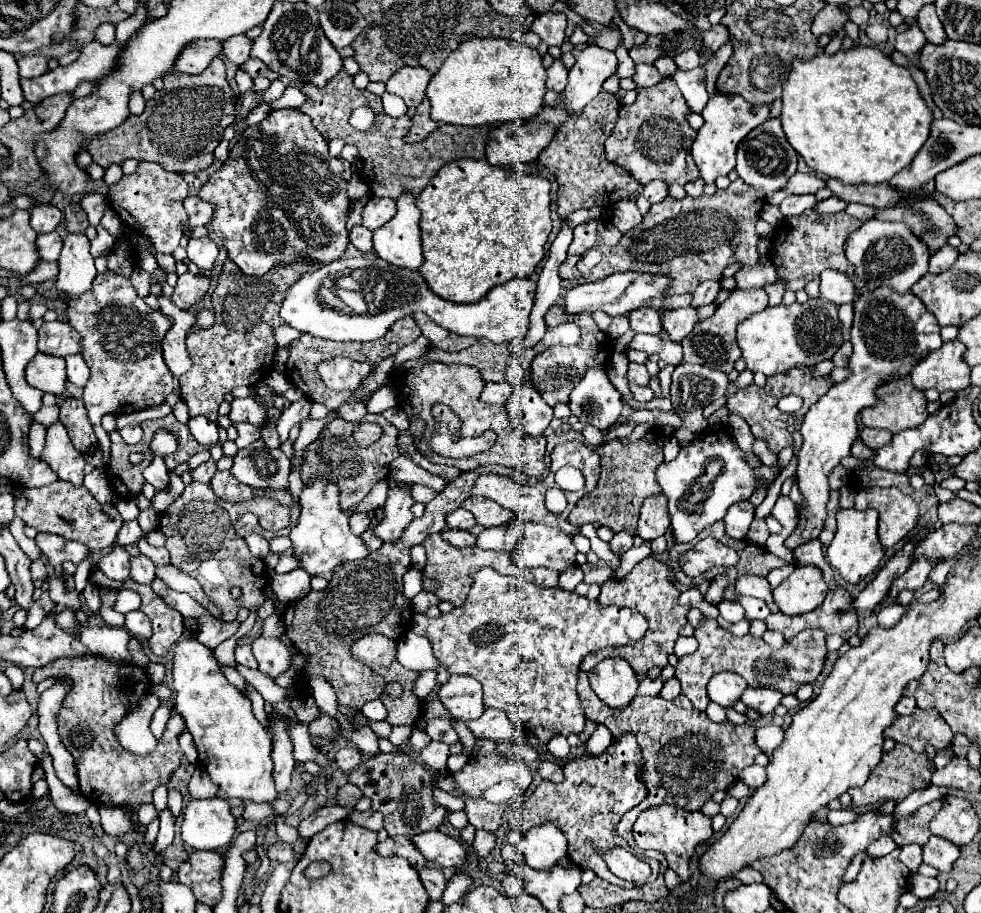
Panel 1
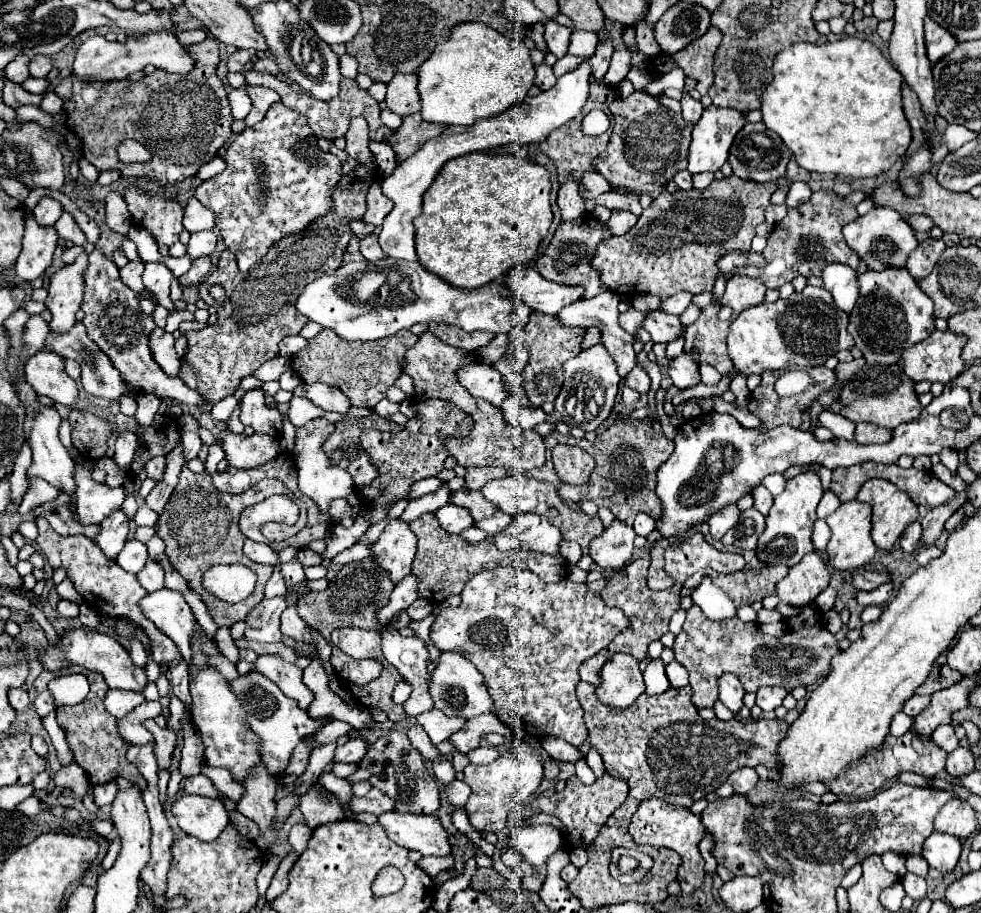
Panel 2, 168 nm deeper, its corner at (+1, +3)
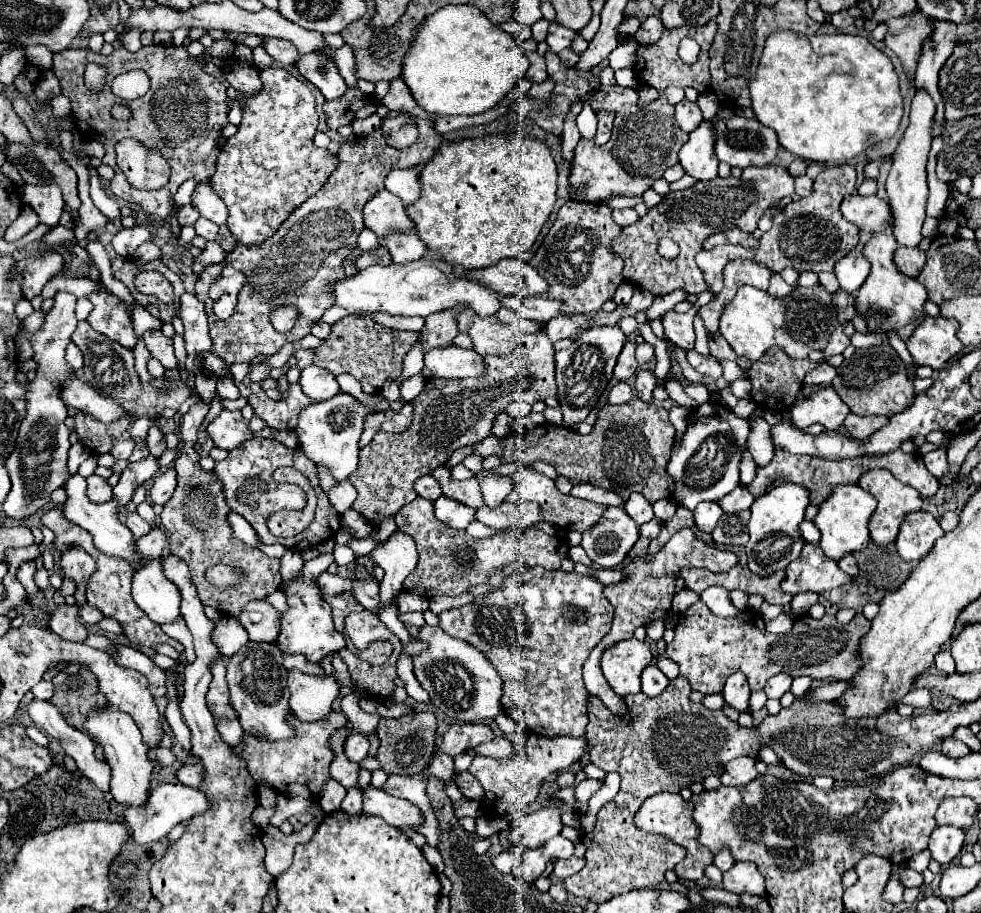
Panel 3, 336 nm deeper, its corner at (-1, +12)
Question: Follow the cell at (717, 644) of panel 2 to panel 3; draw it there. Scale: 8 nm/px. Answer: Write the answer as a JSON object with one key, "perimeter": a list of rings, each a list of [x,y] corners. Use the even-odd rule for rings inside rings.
{"perimeter":[[[705,602],[689,606],[675,626],[675,640],[667,644],[665,656],[679,664],[679,672],[689,680],[693,690],[701,694],[717,694],[733,672],[743,672],[751,690],[763,690],[765,682],[781,672],[791,676],[809,676],[813,680],[847,680],[855,676],[863,662],[859,660],[859,642],[869,632],[871,622],[863,614],[855,614],[849,624],[837,622],[825,614],[819,620],[799,616],[787,634],[769,634],[757,612],[743,610],[739,616],[715,616]]]}

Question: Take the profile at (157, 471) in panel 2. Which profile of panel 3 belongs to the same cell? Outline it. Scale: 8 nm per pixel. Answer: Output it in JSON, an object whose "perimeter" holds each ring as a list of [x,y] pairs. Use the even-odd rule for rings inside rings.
{"perimeter":[[[153,418],[151,420],[151,426],[149,426],[149,432],[147,432],[147,448],[149,448],[149,452],[153,454],[153,456],[161,456],[163,452],[165,452],[165,438],[163,438],[163,432],[161,432],[161,428],[159,428],[159,422],[157,422],[157,418]]]}

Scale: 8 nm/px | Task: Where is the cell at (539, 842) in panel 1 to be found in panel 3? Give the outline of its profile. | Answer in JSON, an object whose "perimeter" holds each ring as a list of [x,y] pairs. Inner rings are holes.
{"perimeter":[[[549,806],[533,814],[513,819],[510,825],[509,842],[519,848],[539,848],[545,840],[557,836],[563,828],[561,810]]]}

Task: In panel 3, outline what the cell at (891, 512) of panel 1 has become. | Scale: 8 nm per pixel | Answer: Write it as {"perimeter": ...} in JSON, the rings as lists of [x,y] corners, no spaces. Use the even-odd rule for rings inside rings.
{"perimeter":[[[869,470],[859,478],[857,484],[865,492],[869,492],[869,494],[873,494],[877,498],[877,510],[869,518],[869,536],[879,546],[887,546],[887,544],[891,544],[895,540],[895,536],[899,532],[899,524],[903,522],[903,516],[921,510],[923,500],[919,496],[919,492],[915,488],[911,488],[911,486],[905,486],[905,484],[897,482],[895,476],[891,472],[887,472],[887,470]]]}

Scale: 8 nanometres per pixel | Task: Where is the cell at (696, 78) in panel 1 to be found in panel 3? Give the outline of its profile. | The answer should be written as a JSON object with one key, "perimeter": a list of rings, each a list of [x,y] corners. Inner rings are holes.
{"perimeter":[[[681,100],[675,106],[675,120],[677,120],[679,128],[689,134],[703,122],[703,116],[701,116],[701,110],[699,110],[699,106],[695,102]]]}

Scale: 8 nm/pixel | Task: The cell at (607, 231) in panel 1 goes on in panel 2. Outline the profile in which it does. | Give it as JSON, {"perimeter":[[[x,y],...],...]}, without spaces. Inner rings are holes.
{"perimeter":[[[591,213],[581,215],[577,221],[561,223],[559,229],[555,231],[547,251],[543,253],[543,257],[537,259],[537,269],[549,281],[559,281],[563,285],[585,285],[585,297],[583,299],[591,299],[591,297],[607,291],[607,287],[599,281],[599,273],[591,269],[589,257],[593,257],[595,247],[609,237],[611,237],[611,233],[609,233],[607,225],[597,221]]]}

